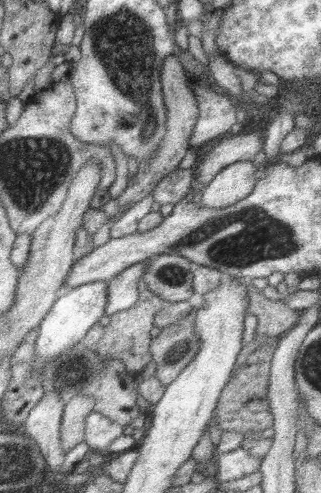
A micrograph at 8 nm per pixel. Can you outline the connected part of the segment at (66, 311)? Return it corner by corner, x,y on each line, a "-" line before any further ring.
89,282
81,284
73,290
61,292
59,298
53,302
51,310
45,314
45,318
39,324
37,330
37,340
35,340
35,364
33,368
39,372
41,364
49,362
49,358
57,358
71,350
75,344
83,340
83,336
93,328
93,324
99,322
101,316
105,316
105,306
107,306
107,286
109,282

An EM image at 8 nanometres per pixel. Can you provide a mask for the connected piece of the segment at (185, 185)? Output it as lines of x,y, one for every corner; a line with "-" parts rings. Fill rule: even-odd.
175,168
173,172
169,172
153,190
153,200
157,204
177,204
179,200
183,200
195,180
195,172
189,170
181,170

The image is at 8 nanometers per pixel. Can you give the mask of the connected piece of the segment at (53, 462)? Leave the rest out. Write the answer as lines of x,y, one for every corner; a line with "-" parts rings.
45,390
43,398
33,406
23,424
23,434
31,438
31,442
37,446
39,454
43,456
51,472
61,466
65,456
61,454
59,446
63,408
65,408
65,398
61,398
57,392

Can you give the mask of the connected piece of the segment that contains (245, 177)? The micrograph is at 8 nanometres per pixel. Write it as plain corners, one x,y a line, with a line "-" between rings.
253,162
229,164
205,186
205,190
201,192
199,204
203,208
221,210
221,208
241,202
253,192
259,170
261,168
257,168

